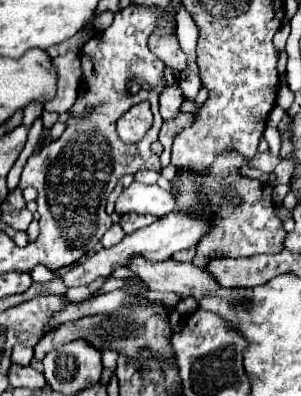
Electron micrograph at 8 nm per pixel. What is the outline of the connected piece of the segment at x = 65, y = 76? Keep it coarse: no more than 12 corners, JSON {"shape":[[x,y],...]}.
{"shape":[[79,50],[53,58],[57,92],[44,109],[61,114],[77,98]]}

